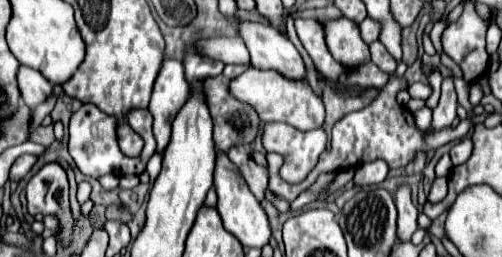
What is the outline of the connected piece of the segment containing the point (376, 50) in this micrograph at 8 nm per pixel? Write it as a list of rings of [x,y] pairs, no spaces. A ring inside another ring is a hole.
[[[379,41],[371,43],[369,47],[371,47],[371,61],[373,61],[381,71],[387,71],[387,73],[391,75],[391,73],[395,71],[395,67],[397,67],[397,61],[387,53],[387,49],[385,49]]]

